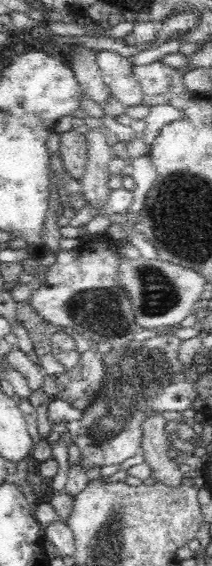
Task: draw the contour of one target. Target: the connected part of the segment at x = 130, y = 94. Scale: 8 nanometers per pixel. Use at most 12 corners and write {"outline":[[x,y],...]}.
{"outline":[[98,53],[110,92],[126,107],[142,103],[131,59]]}

